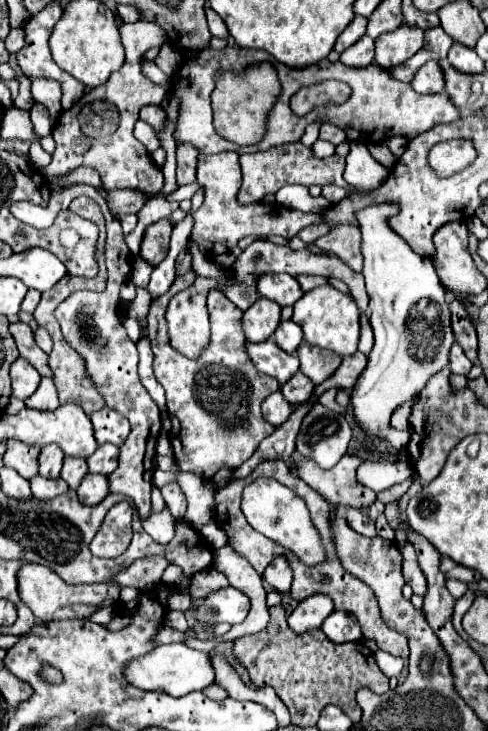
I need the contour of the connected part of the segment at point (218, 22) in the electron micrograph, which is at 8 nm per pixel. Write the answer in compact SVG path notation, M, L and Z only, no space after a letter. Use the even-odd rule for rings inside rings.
M206 8L205 14L211 35L219 38L227 38L229 32L222 18L211 8Z

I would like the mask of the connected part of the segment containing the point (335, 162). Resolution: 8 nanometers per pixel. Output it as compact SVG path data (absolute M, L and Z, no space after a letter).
M286 143L286 145L276 145L266 151L258 153L248 153L240 155L240 165L242 165L242 187L238 191L238 203L240 205L252 205L258 203L264 195L276 193L280 187L286 183L298 183L298 185L338 185L344 189L350 189L348 183L342 177L342 159L332 155L326 159L316 159L312 155L312 149L302 147L302 143Z

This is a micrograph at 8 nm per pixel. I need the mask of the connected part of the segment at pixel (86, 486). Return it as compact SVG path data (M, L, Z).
M88 473L78 487L78 499L84 505L98 505L108 495L108 479L104 475Z

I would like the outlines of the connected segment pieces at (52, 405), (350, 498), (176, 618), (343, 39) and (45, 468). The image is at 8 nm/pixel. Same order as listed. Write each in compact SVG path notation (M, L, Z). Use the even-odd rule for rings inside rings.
M42 377L40 387L36 389L36 393L34 393L32 397L28 397L24 403L26 403L26 407L30 407L30 409L54 411L60 403L58 403L58 393L56 393L56 387L54 387L52 379L50 379L50 377Z
M294 455L292 461L298 465L298 477L332 505L366 511L376 501L376 493L356 481L356 469L366 461L358 455L344 455L340 463L326 471L300 455Z
M168 611L164 623L170 625L172 629L178 629L178 631L186 631L188 629L188 623L184 619L184 613L180 613L180 611Z
M356 15L354 21L352 21L352 23L342 31L342 35L338 37L338 41L336 41L336 45L334 45L334 51L342 53L342 51L348 49L350 45L354 45L354 43L366 33L366 23L368 23L366 17Z
M46 445L40 451L40 475L42 477L50 477L56 479L60 477L60 469L62 469L62 461L64 461L64 453L58 445Z

